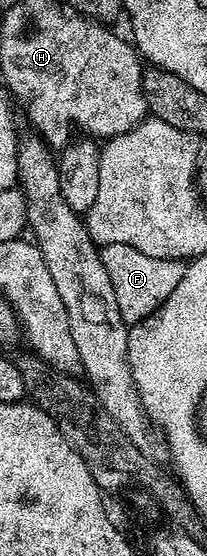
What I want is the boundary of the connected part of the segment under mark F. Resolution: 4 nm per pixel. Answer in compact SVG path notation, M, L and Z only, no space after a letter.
M111 243L104 246L101 249L101 259L115 287L115 301L119 303L119 315L123 315L128 326L139 324L141 320L151 316L175 291L186 269L185 261L155 259L151 255L143 255L143 251L135 251L135 247L127 243Z

